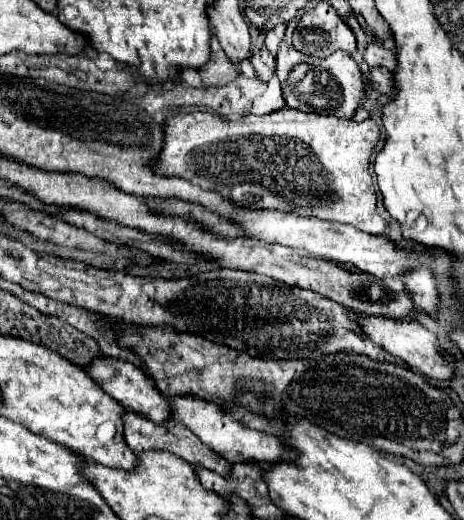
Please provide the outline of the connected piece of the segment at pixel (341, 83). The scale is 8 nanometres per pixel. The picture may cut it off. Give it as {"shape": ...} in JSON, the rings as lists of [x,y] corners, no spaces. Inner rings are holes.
{"shape":[[[282,42],[276,56],[276,76],[280,80],[286,106],[292,110],[334,114],[338,118],[354,118],[354,114],[362,108],[366,98],[368,80],[360,72],[354,58],[340,50],[328,58],[312,58],[300,54],[290,44]]]}

